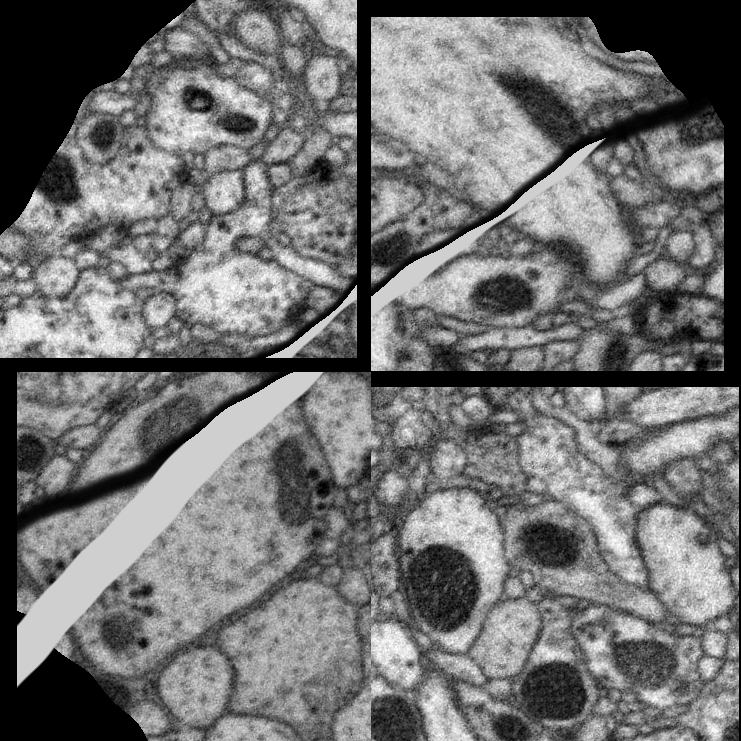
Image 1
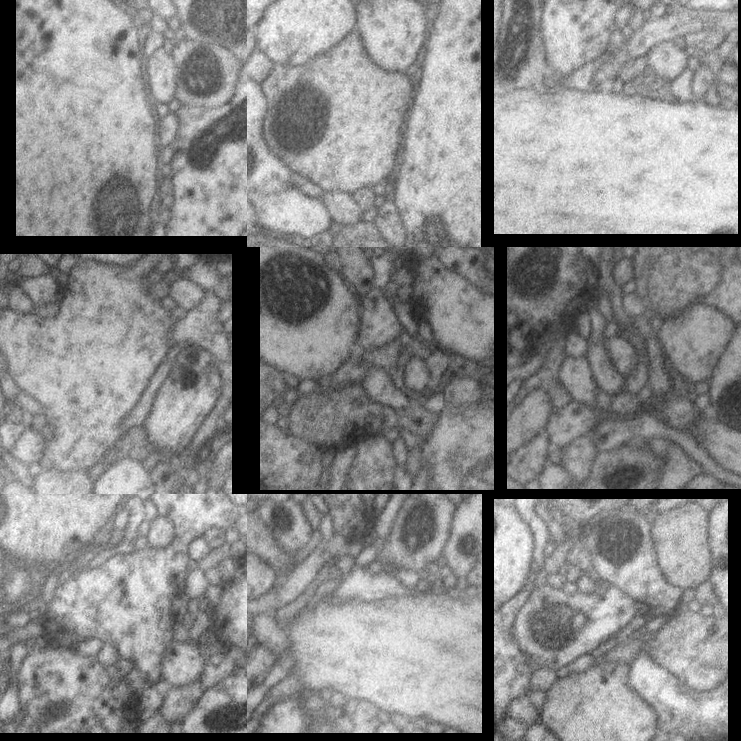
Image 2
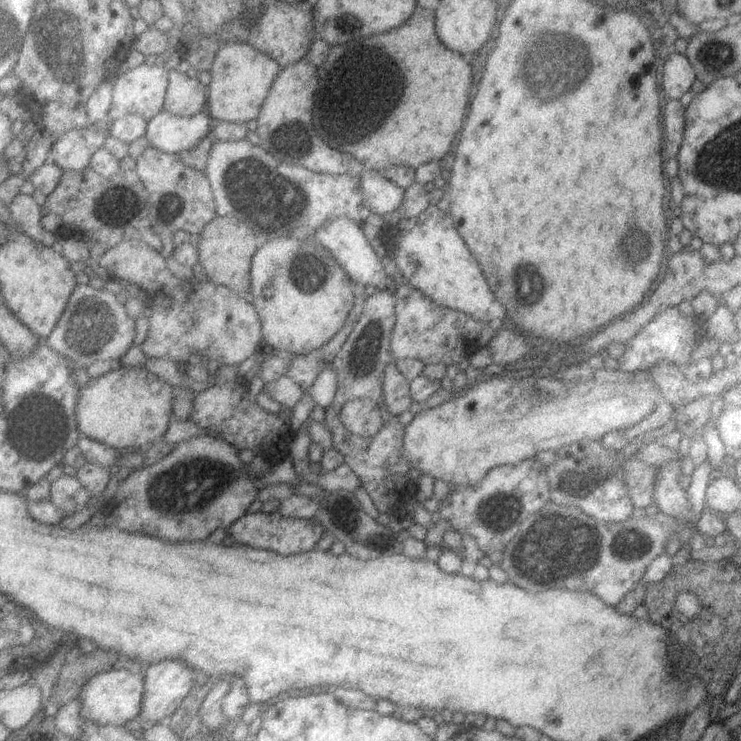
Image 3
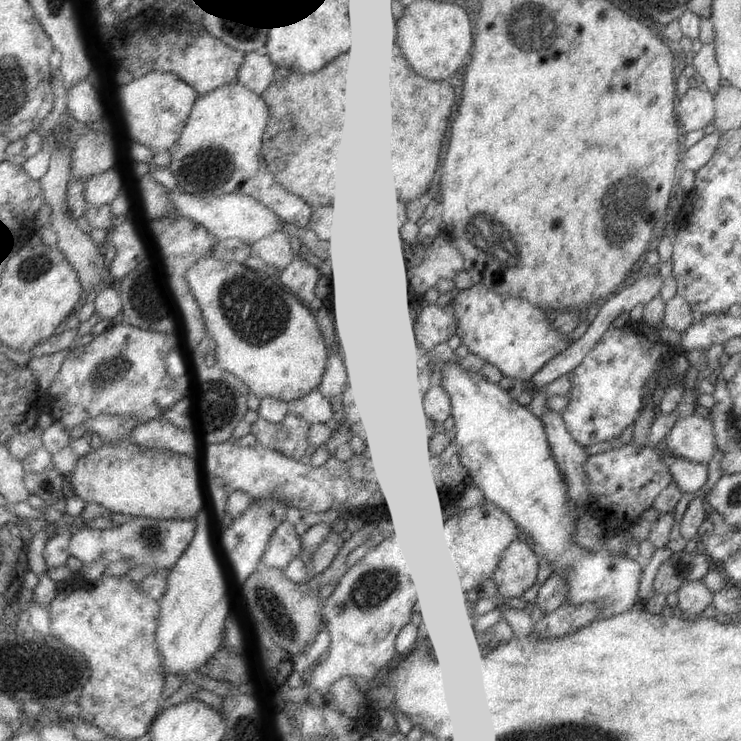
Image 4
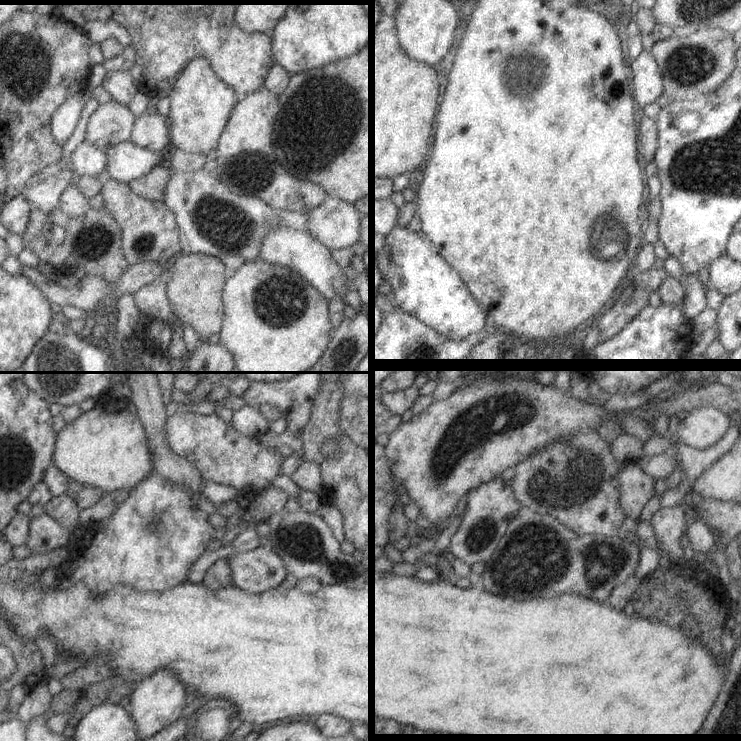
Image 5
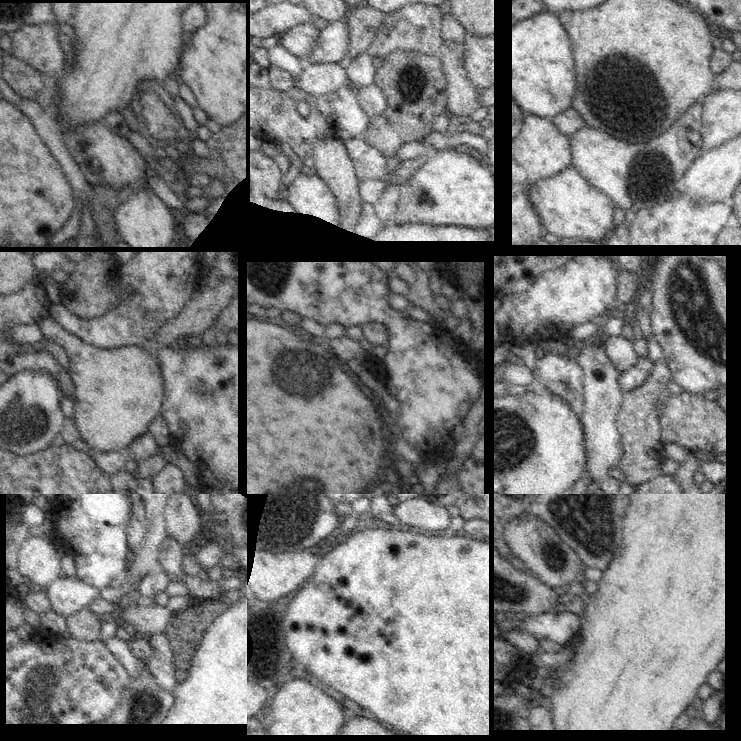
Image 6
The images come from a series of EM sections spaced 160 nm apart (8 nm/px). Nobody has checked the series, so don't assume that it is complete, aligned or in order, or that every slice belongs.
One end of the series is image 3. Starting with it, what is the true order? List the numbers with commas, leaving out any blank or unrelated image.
3, 5, 6, 2, 1, 4

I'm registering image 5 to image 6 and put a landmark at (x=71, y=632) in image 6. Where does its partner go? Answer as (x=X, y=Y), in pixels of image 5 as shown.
(x=637, y=478)

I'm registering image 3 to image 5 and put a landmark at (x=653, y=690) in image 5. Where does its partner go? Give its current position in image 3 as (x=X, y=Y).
(x=668, y=679)

